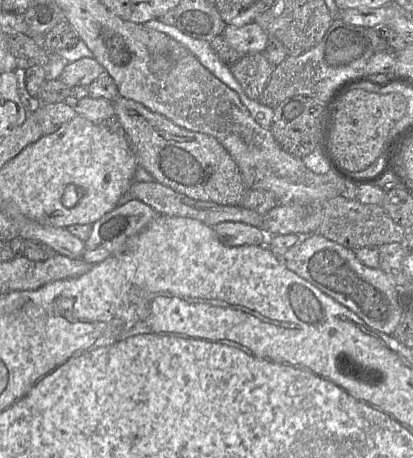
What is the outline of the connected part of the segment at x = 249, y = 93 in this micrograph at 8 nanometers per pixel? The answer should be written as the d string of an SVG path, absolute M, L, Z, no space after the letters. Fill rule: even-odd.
M260 52L243 56L230 70L246 96L258 101L275 67Z

